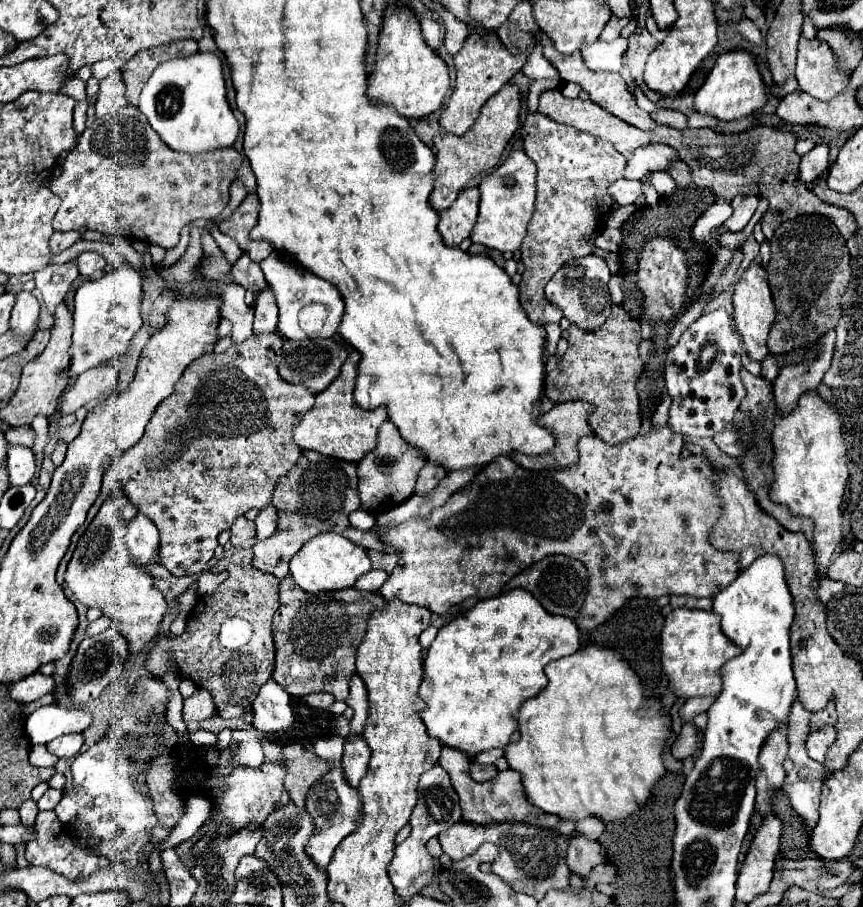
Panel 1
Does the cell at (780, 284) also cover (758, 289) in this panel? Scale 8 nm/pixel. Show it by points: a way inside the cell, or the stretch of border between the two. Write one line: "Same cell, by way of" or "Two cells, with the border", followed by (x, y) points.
Two cells, with the border (766, 268), (768, 284), (771, 288), (776, 307), (776, 319), (768, 334), (770, 354)

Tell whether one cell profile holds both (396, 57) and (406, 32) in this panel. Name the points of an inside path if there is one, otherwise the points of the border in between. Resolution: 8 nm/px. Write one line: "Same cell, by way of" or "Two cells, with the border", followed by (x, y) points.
Same cell, by way of (407, 49)

